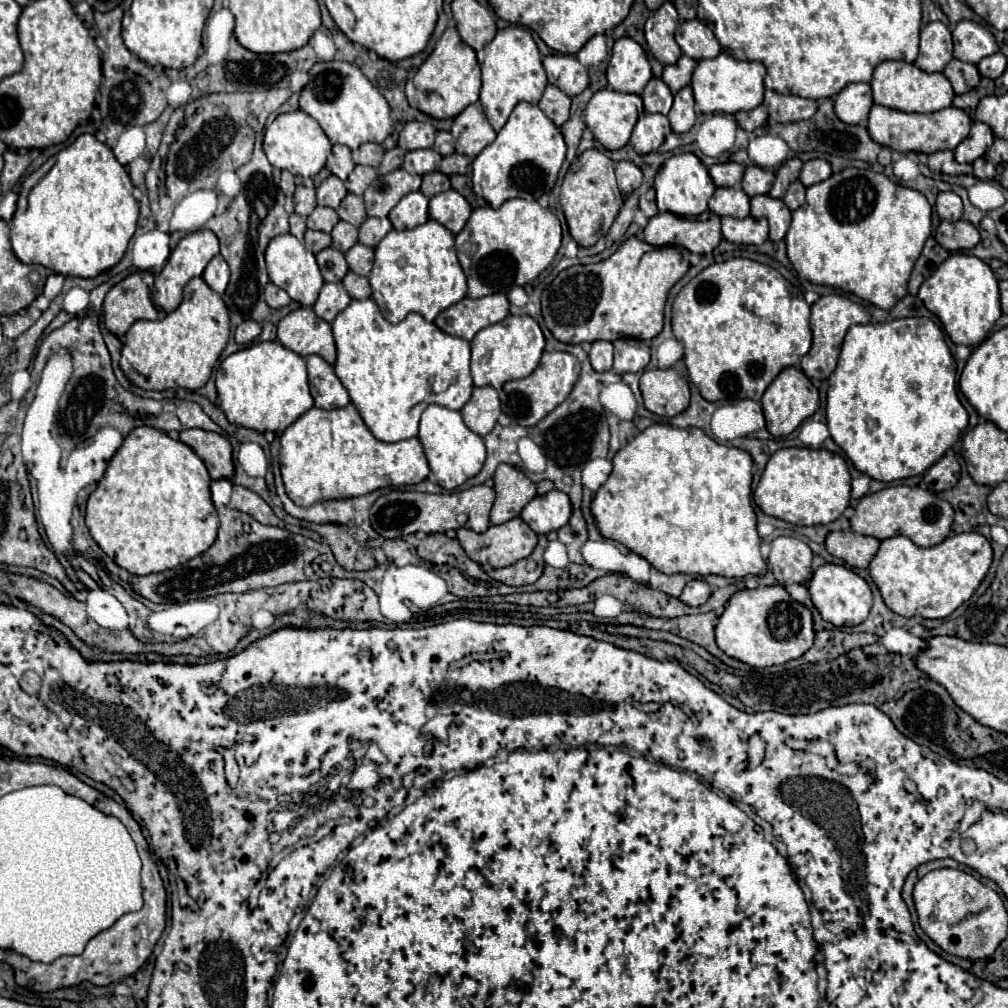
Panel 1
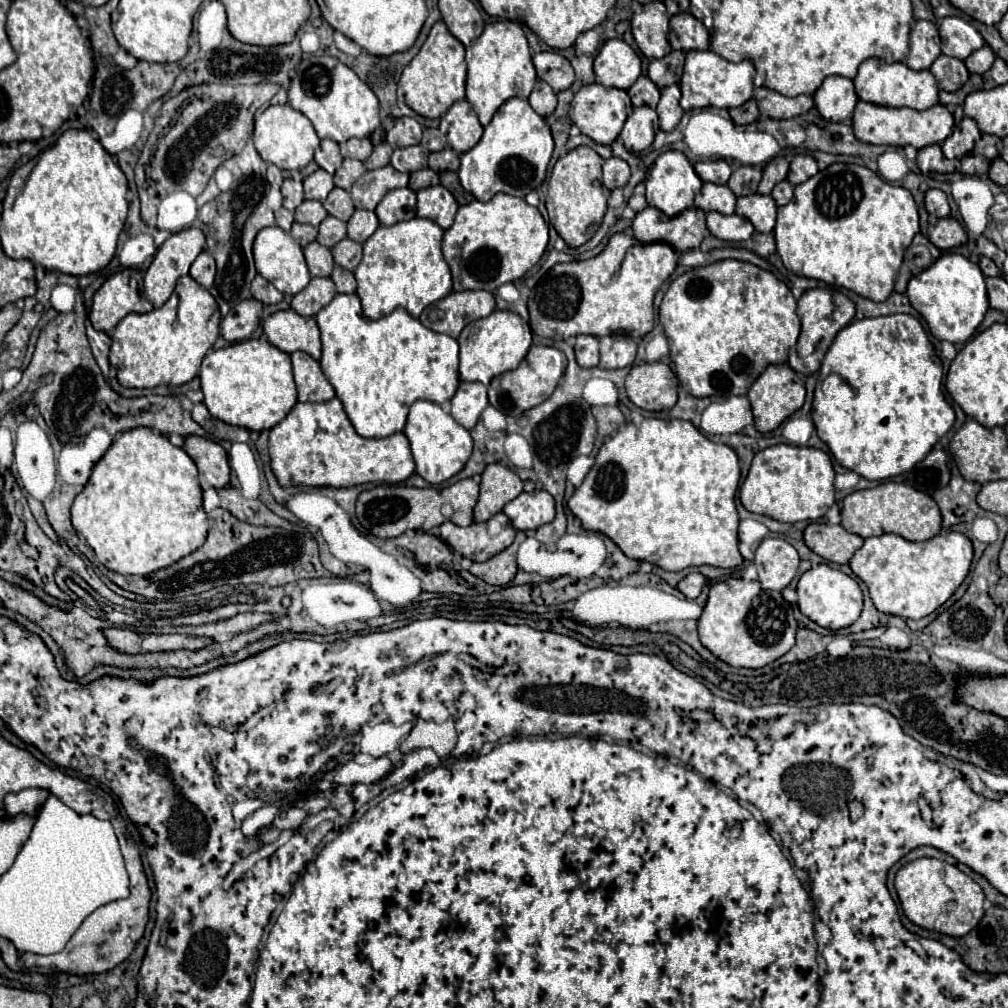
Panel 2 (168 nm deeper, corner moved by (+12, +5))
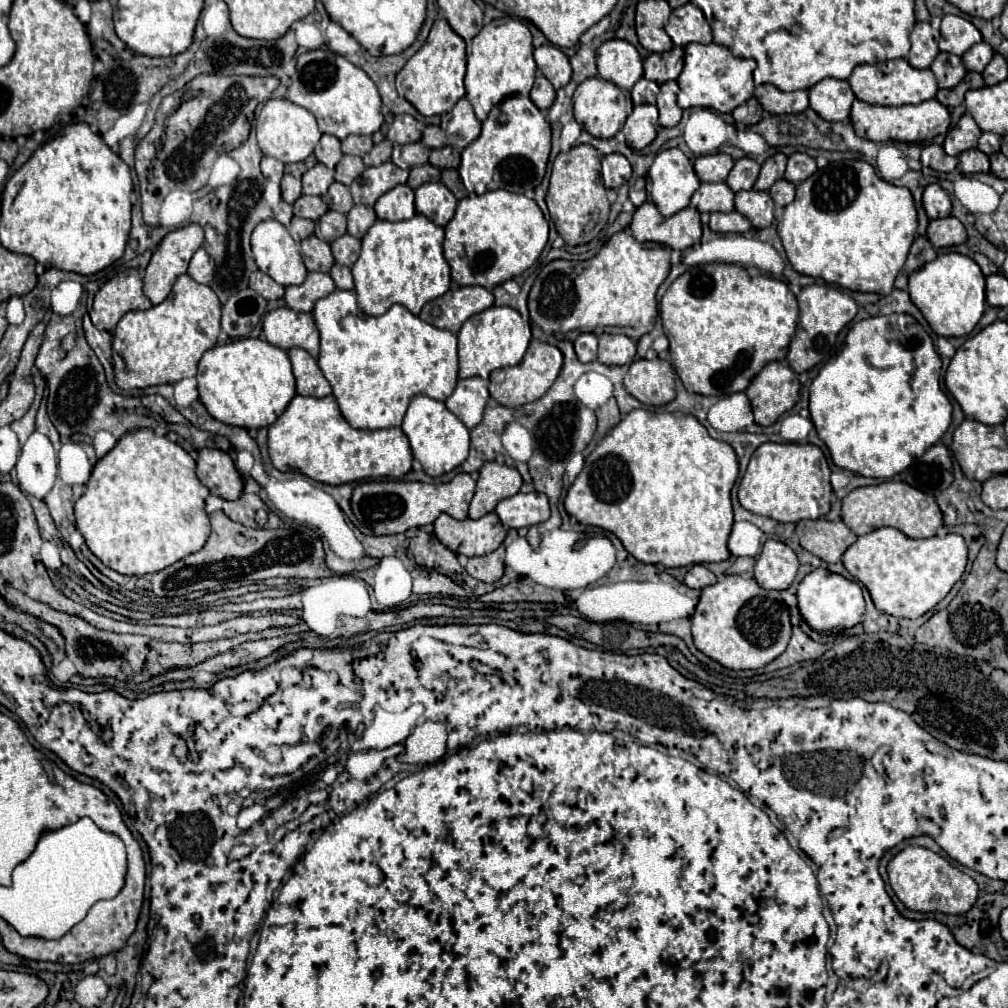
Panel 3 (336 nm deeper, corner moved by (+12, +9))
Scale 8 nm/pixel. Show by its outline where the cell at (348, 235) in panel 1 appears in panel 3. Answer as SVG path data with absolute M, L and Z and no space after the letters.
M328 210L318 222L316 222L316 236L324 242L332 242L334 238L340 238L346 234L346 216L334 210Z

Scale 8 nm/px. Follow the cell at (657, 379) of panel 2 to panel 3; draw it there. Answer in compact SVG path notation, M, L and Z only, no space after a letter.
M634 360L624 376L624 388L642 404L662 406L674 400L674 368L670 362L654 360Z

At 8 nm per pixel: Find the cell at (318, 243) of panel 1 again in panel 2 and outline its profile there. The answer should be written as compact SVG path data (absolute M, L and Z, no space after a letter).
M294 222L290 234L292 234L292 238L294 238L302 248L304 248L306 244L310 244L310 242L316 240L318 230L316 230L314 226L310 226L310 224L298 224L298 222Z

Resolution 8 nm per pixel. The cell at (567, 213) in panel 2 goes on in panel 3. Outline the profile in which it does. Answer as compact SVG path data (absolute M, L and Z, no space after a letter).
M580 144L568 152L560 152L552 164L545 200L554 226L568 246L590 242L606 226L611 203L608 202L606 188L600 184L600 170L600 152L590 144Z

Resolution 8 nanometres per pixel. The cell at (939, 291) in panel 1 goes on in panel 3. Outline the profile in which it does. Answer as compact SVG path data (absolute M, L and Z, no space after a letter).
M958 252L942 254L936 260L922 266L920 270L912 272L908 282L908 292L910 292L910 300L924 314L930 328L938 336L946 336L946 338L968 336L978 324L978 320L982 318L986 306L982 270L972 258L962 256Z

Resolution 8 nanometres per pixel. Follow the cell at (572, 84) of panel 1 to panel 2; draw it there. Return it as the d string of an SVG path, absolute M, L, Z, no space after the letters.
M538 52L532 56L536 74L540 80L548 82L554 92L568 90L574 82L572 64L558 52Z

